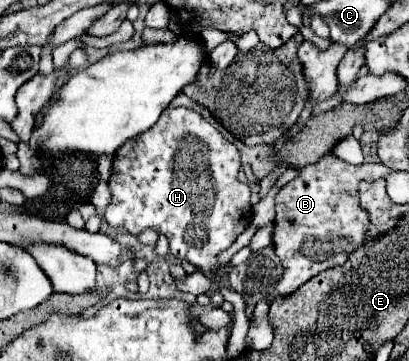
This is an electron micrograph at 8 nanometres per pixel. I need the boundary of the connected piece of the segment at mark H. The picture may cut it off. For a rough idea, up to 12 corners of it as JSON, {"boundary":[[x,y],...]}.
{"boundary":[[187,107],[113,155],[113,229],[217,271],[251,223],[241,157]]}

